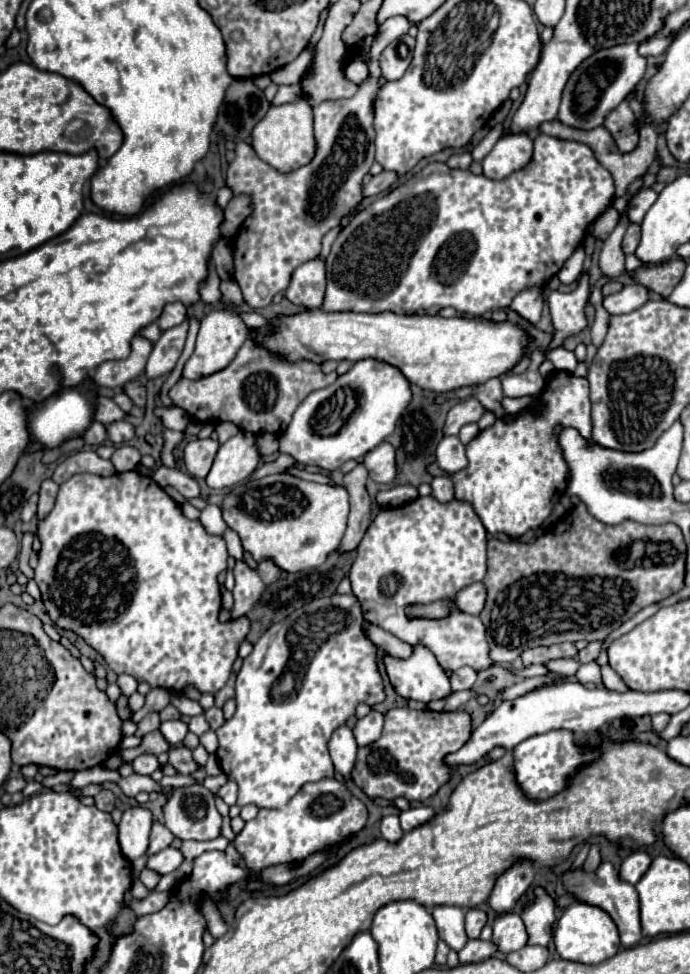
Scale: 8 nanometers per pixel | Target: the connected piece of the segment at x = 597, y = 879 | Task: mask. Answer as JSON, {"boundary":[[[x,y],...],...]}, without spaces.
{"boundary":[[[601,863],[595,873],[585,873],[583,869],[567,871],[563,875],[563,885],[565,885],[565,891],[575,893],[575,897],[579,901],[597,905],[597,907],[601,907],[603,911],[607,911],[611,915],[611,919],[619,927],[621,945],[623,947],[637,945],[643,939],[641,925],[639,925],[639,895],[637,895],[637,891],[635,891],[633,885],[629,885],[629,883],[625,883],[625,881],[619,879],[619,875],[617,875],[617,871],[613,869],[611,863]]]}

